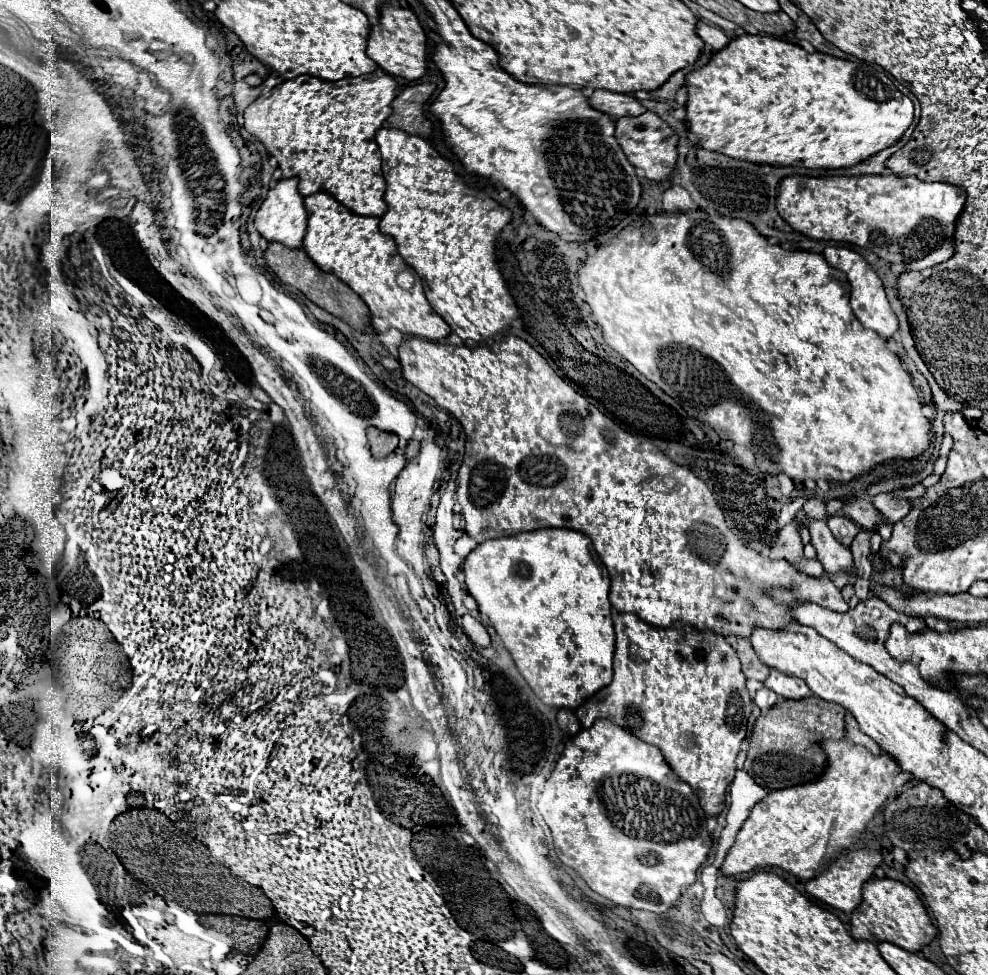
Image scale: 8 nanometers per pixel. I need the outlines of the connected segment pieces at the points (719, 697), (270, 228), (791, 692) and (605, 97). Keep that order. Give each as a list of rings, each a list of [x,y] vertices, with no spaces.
[[[616,613],[614,629],[614,679],[574,711],[580,725],[586,729],[594,719],[606,717],[642,741],[656,745],[672,771],[692,787],[706,815],[718,817],[724,809],[726,791],[736,773],[736,757],[748,733],[748,717],[754,703],[746,689],[746,677],[740,669],[736,651],[722,635],[694,629],[692,633],[686,629],[658,629],[644,623],[634,613]]]
[[[280,179],[272,189],[268,189],[266,199],[262,201],[260,209],[256,211],[254,225],[258,233],[266,241],[278,241],[286,247],[302,247],[302,237],[306,231],[306,209],[304,209],[304,197],[298,191],[298,179]]]
[[[770,669],[770,675],[764,681],[764,685],[768,689],[772,689],[774,693],[778,693],[780,697],[784,697],[784,699],[804,699],[804,697],[812,695],[812,691],[806,685],[806,681],[800,681],[796,677],[784,675],[784,673],[776,671],[776,669]]]
[[[596,89],[590,95],[590,105],[602,113],[608,113],[612,117],[622,117],[622,115],[640,115],[646,109],[626,93],[612,93],[606,89]]]

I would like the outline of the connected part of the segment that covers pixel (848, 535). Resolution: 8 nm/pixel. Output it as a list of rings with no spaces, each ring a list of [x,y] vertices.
[[[832,516],[827,520],[827,525],[830,527],[830,531],[834,533],[834,537],[838,541],[842,541],[844,545],[850,545],[858,533],[856,523],[852,519],[848,519],[848,517]]]

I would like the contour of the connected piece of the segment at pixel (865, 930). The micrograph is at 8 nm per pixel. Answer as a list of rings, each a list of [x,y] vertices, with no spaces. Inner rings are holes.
[[[872,877],[864,883],[862,903],[858,905],[856,913],[850,917],[850,935],[854,939],[866,939],[872,943],[890,941],[906,951],[918,953],[924,945],[932,941],[936,929],[930,923],[930,917],[914,889],[896,879]]]

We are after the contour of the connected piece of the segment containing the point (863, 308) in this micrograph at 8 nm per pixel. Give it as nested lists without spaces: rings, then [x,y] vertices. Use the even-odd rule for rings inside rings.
[[[826,247],[824,257],[834,269],[838,269],[838,271],[842,271],[846,275],[846,279],[848,279],[848,283],[852,287],[850,289],[850,307],[852,307],[856,319],[866,329],[876,331],[884,339],[890,339],[898,329],[898,319],[890,309],[890,303],[888,303],[888,297],[886,297],[886,291],[884,291],[884,285],[882,285],[880,277],[872,271],[868,261],[860,253],[848,249],[848,247]]]

